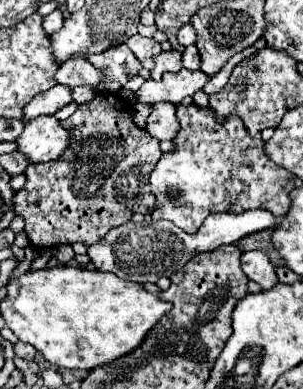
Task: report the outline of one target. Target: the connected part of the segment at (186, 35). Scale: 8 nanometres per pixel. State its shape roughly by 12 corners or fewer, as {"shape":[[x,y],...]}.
{"shape":[[188,23],[178,31],[178,43],[188,47],[196,41],[196,31]]}

